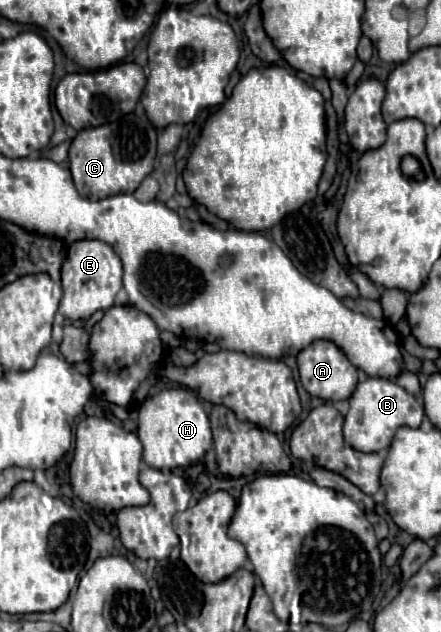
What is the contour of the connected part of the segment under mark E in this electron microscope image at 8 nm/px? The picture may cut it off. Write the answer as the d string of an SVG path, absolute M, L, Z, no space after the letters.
M80 240L68 250L68 258L62 264L62 290L60 312L68 320L86 320L96 310L106 310L114 304L114 296L122 288L122 262L102 240Z

